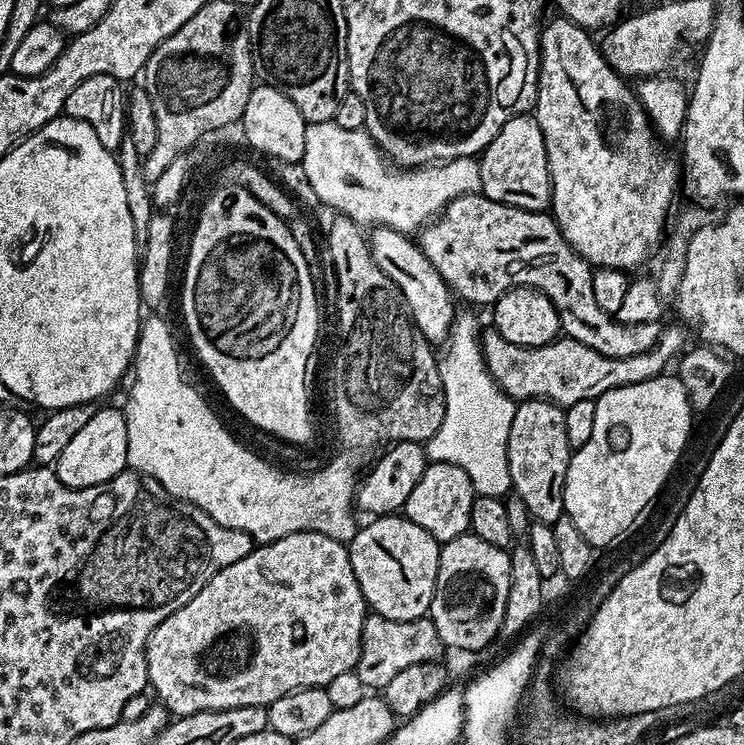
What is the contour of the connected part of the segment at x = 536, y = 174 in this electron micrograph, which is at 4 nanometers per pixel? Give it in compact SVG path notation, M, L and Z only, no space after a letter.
M525 114L510 118L494 134L494 138L479 153L478 163L480 165L480 192L486 198L494 202L502 202L506 206L518 206L518 210L530 210L531 212L545 211L552 203L552 179L548 169L546 158L546 142L542 138L542 126L538 126L535 115Z

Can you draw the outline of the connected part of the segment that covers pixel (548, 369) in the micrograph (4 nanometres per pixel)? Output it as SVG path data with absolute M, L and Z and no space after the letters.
M679 323L676 324L669 328L661 327L658 342L654 342L646 354L634 354L634 358L606 358L606 354L598 354L598 350L590 350L590 346L582 346L582 342L567 338L557 338L548 344L527 348L506 342L506 338L495 330L485 331L481 335L480 348L484 351L484 364L492 375L492 381L507 396L517 402L549 400L551 404L566 409L574 406L574 402L596 401L609 390L618 390L618 386L634 386L638 382L665 375L673 361L690 344L689 333Z

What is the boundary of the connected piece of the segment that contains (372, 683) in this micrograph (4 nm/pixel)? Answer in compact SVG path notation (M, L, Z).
M375 614L365 615L360 639L360 657L355 666L358 678L362 678L365 689L382 690L406 666L431 664L441 659L446 645L438 634L438 626L428 616L416 620L395 620Z

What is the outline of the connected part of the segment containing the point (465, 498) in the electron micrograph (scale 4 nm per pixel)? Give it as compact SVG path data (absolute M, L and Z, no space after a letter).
M432 462L422 474L422 478L418 478L418 486L410 490L410 498L406 498L402 512L410 522L429 532L437 542L447 542L469 531L470 510L477 495L462 466Z

